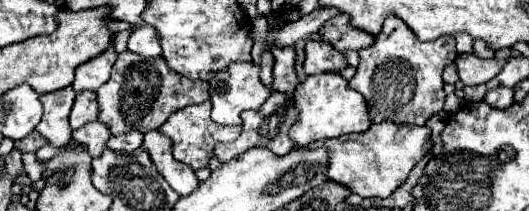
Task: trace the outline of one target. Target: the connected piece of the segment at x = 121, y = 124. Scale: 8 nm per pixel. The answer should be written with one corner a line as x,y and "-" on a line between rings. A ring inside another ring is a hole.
124,51
118,55
114,67
112,67
112,77
108,83
104,83
96,91
96,101
100,107
98,121
102,121
112,135
122,135
128,131
152,131
162,127
162,123
178,109
192,105
192,103
202,103
210,99
210,85
204,81
188,81
182,75
170,71
164,63
162,57
146,59
142,55
134,55
130,51

